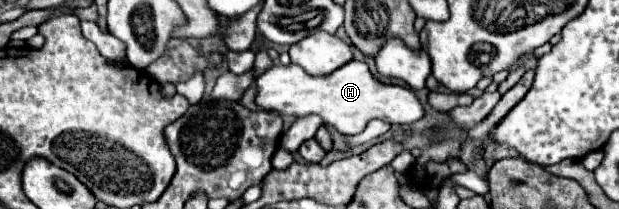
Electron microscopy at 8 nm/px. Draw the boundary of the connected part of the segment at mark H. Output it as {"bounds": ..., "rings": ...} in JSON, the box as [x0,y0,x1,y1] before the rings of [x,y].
{"bounds":[256,60,424,134],"rings":[[[350,60],[326,76],[310,76],[296,64],[274,64],[256,78],[256,104],[280,116],[304,118],[316,114],[326,126],[334,126],[340,134],[358,134],[372,118],[380,118],[388,124],[412,124],[424,114],[422,104],[410,88],[374,80],[368,66],[358,60]]]}

